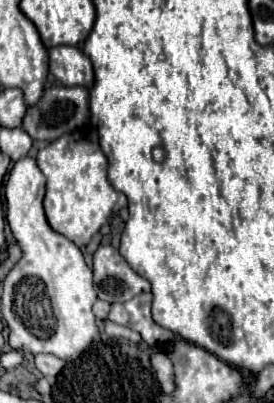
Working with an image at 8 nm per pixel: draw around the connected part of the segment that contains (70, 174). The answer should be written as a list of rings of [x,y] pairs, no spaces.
[[[91,127],[89,137],[83,137],[81,133],[63,135],[47,147],[39,149],[37,165],[47,177],[43,207],[49,227],[65,235],[79,249],[89,243],[89,239],[109,221],[113,213],[119,213],[119,209],[127,205],[127,197],[119,193],[107,179],[107,157],[101,151],[97,133]]]

